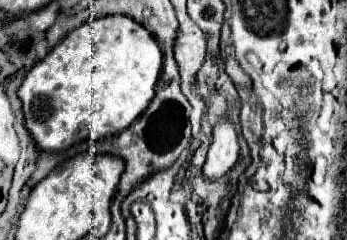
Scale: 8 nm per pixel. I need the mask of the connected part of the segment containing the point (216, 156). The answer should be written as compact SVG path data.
M222 121L212 131L214 139L210 143L210 151L204 163L204 177L210 181L218 181L224 177L238 161L238 139L232 123Z

